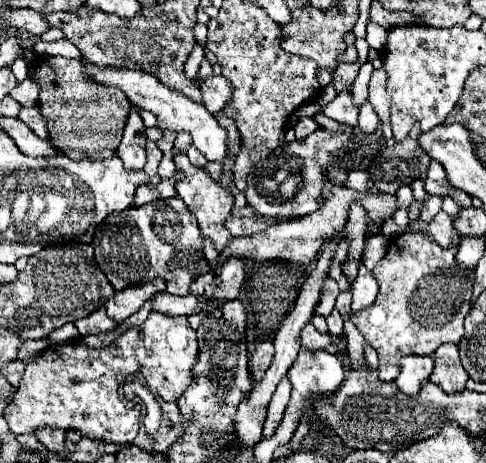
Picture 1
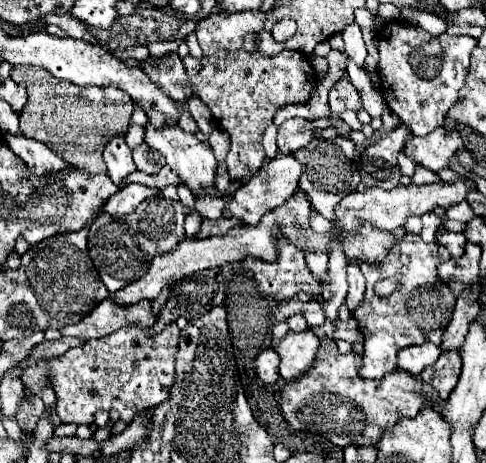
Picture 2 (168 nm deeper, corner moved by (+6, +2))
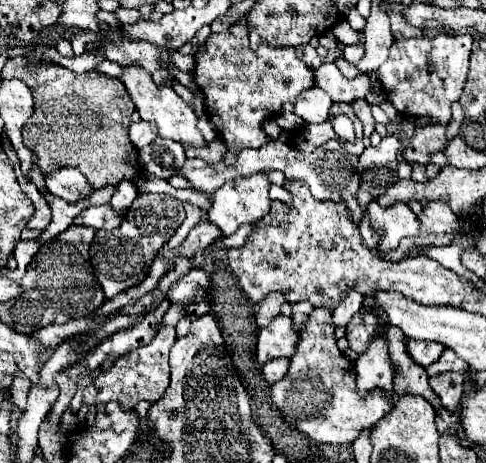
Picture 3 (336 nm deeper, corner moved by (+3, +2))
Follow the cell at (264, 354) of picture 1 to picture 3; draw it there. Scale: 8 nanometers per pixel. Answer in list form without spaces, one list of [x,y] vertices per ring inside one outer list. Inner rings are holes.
[[[288,358],[272,360],[272,362],[268,362],[268,364],[262,366],[262,374],[264,374],[264,378],[266,378],[268,384],[276,384],[278,380],[284,378],[284,374],[288,372],[288,366],[290,366]]]

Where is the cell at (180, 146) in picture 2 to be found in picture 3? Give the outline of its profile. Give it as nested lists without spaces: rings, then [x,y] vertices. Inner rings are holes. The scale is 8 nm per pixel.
[[[124,66],[120,80],[124,82],[128,94],[132,96],[132,102],[136,106],[136,110],[140,112],[140,118],[146,122],[154,122],[158,126],[158,136],[160,138],[172,138],[176,142],[182,144],[190,144],[190,146],[204,146],[204,138],[200,134],[200,130],[196,128],[196,114],[192,110],[190,104],[186,104],[172,86],[156,86],[156,82],[152,80],[152,76],[146,70],[140,70],[140,66]]]

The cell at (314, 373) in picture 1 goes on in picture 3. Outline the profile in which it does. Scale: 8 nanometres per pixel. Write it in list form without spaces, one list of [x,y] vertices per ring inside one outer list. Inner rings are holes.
[[[276,316],[272,324],[260,328],[256,342],[256,360],[258,364],[266,364],[274,358],[292,358],[298,342],[298,332],[292,328],[292,318]]]

